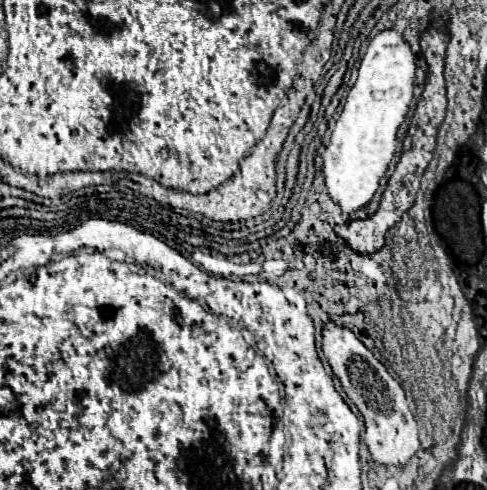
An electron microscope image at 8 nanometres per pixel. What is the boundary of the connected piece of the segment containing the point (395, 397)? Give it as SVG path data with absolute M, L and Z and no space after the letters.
M332 320L326 322L326 328L322 332L322 352L332 366L332 372L338 376L342 390L364 416L364 444L368 446L372 460L382 466L402 468L420 450L420 440L416 420L408 408L400 384L374 358L374 354L352 334L352 330L340 328Z

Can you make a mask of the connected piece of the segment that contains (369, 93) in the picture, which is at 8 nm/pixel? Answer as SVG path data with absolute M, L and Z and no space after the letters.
M394 30L376 34L360 62L358 80L348 92L342 114L332 130L330 144L322 152L324 184L342 214L352 214L370 204L388 164L394 158L396 132L404 122L412 100L414 62L408 42Z

